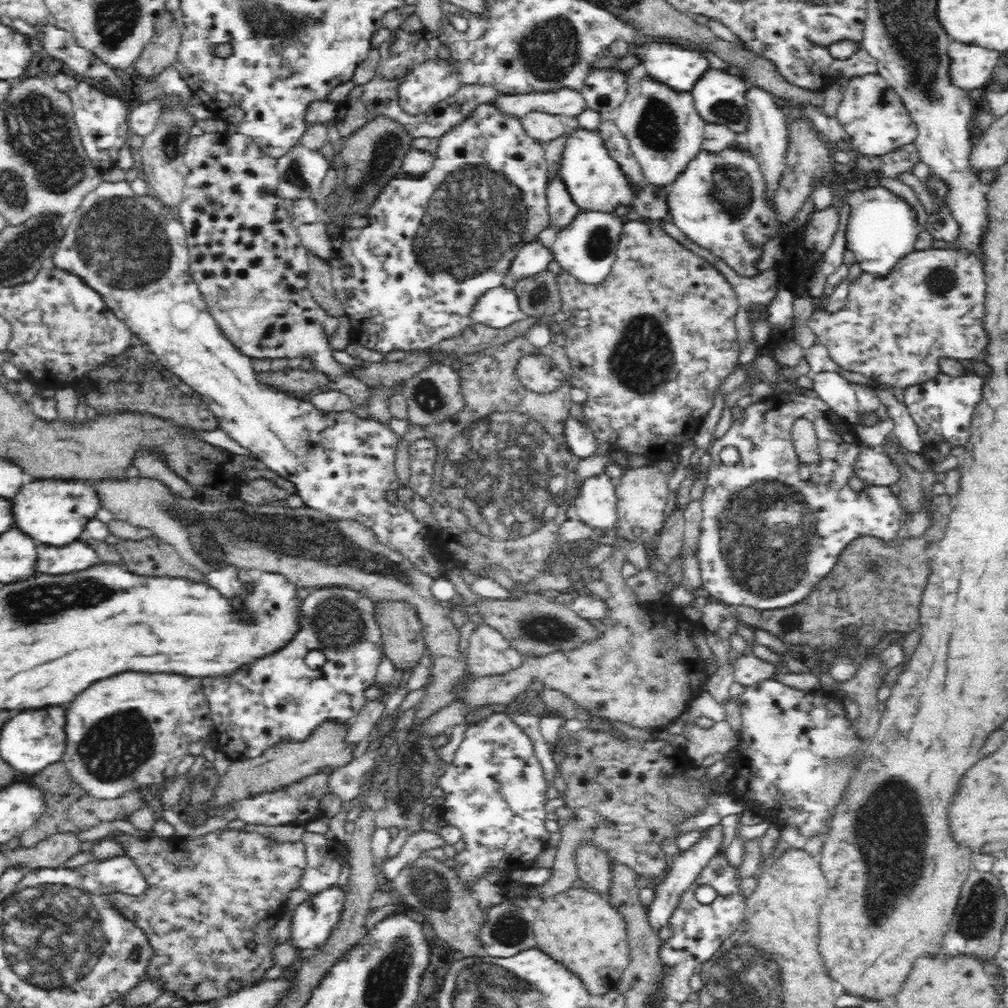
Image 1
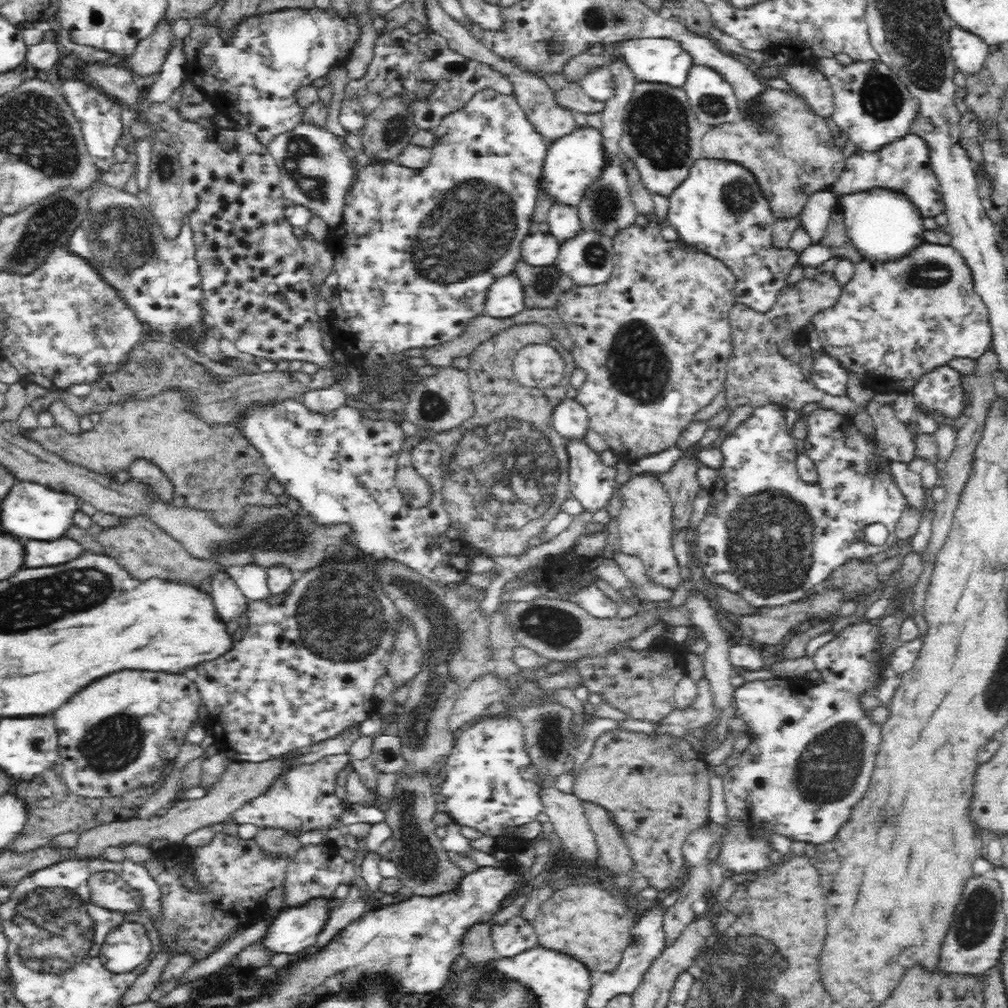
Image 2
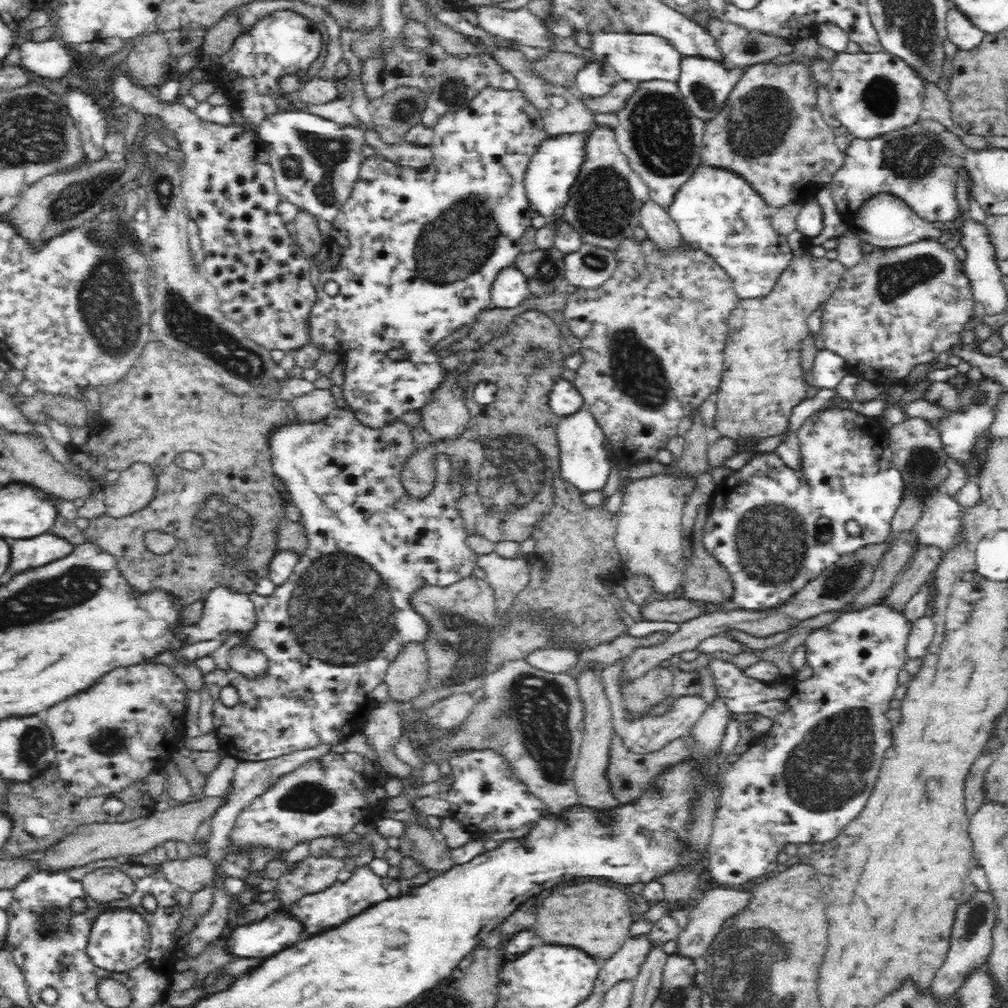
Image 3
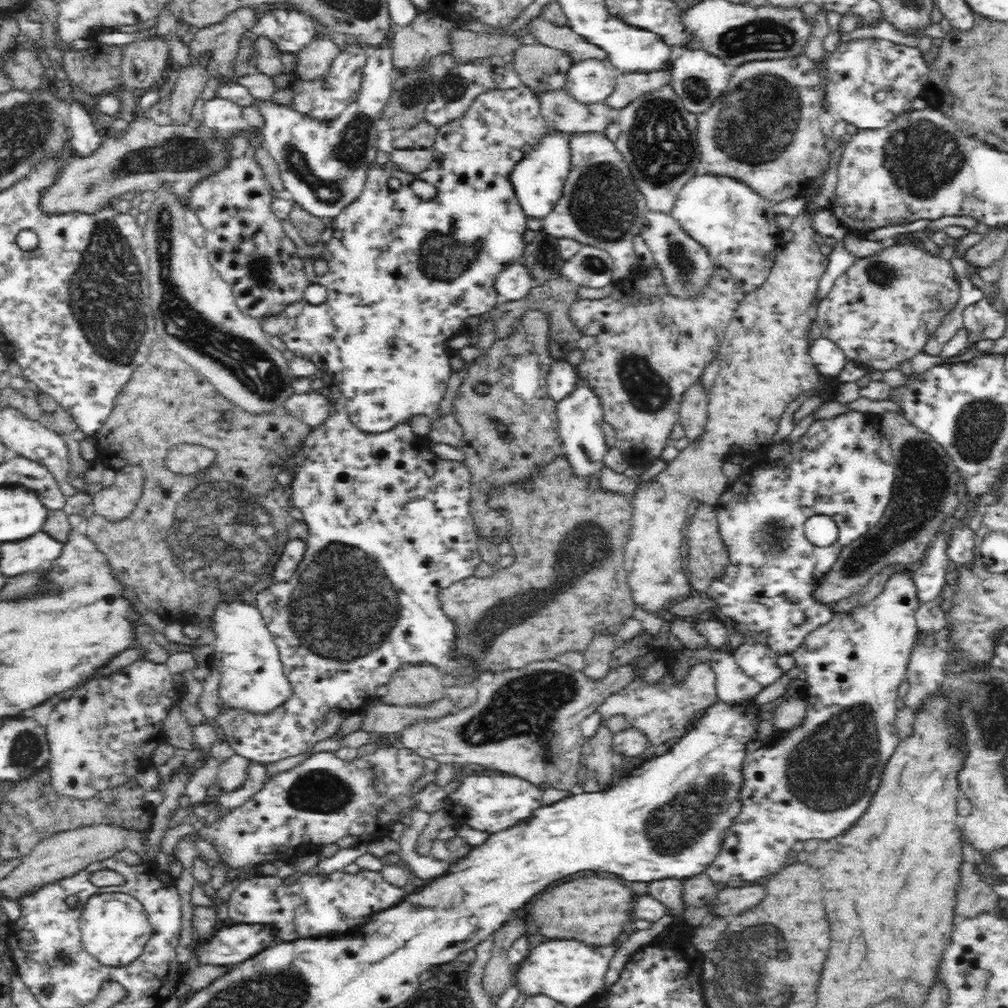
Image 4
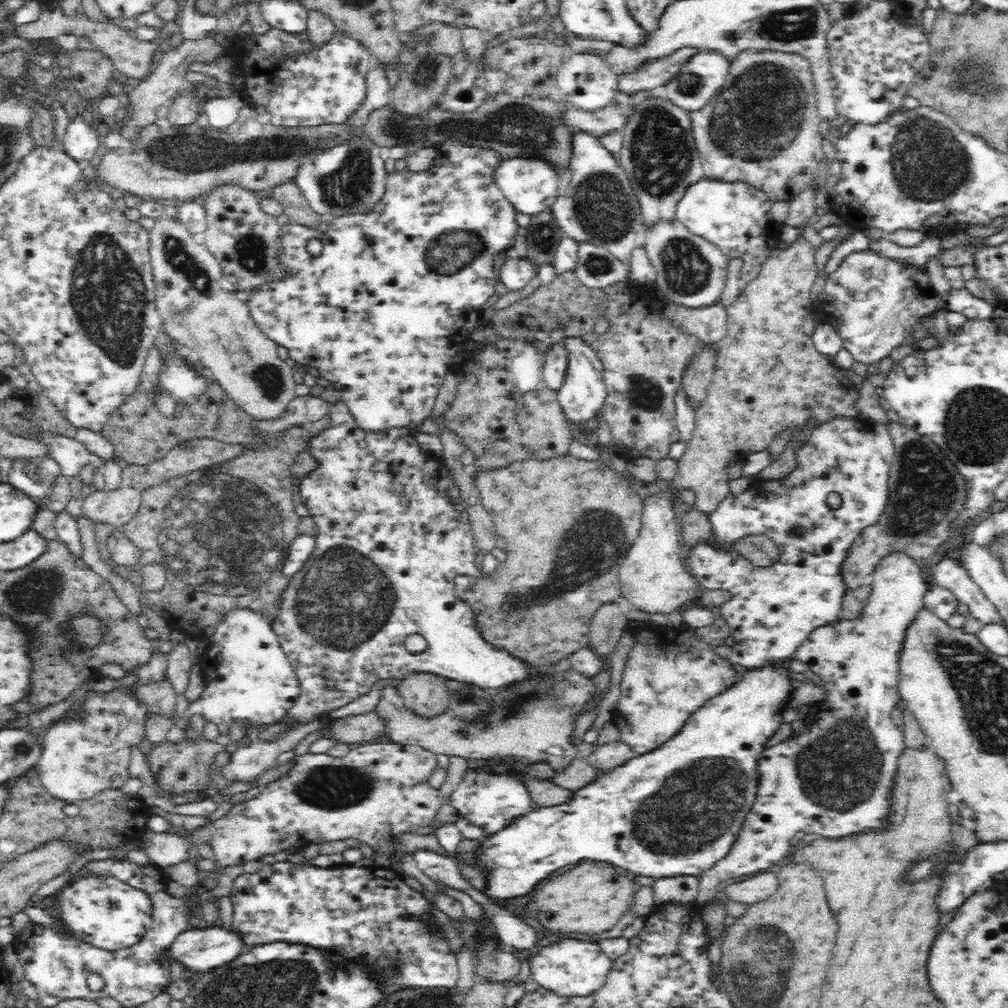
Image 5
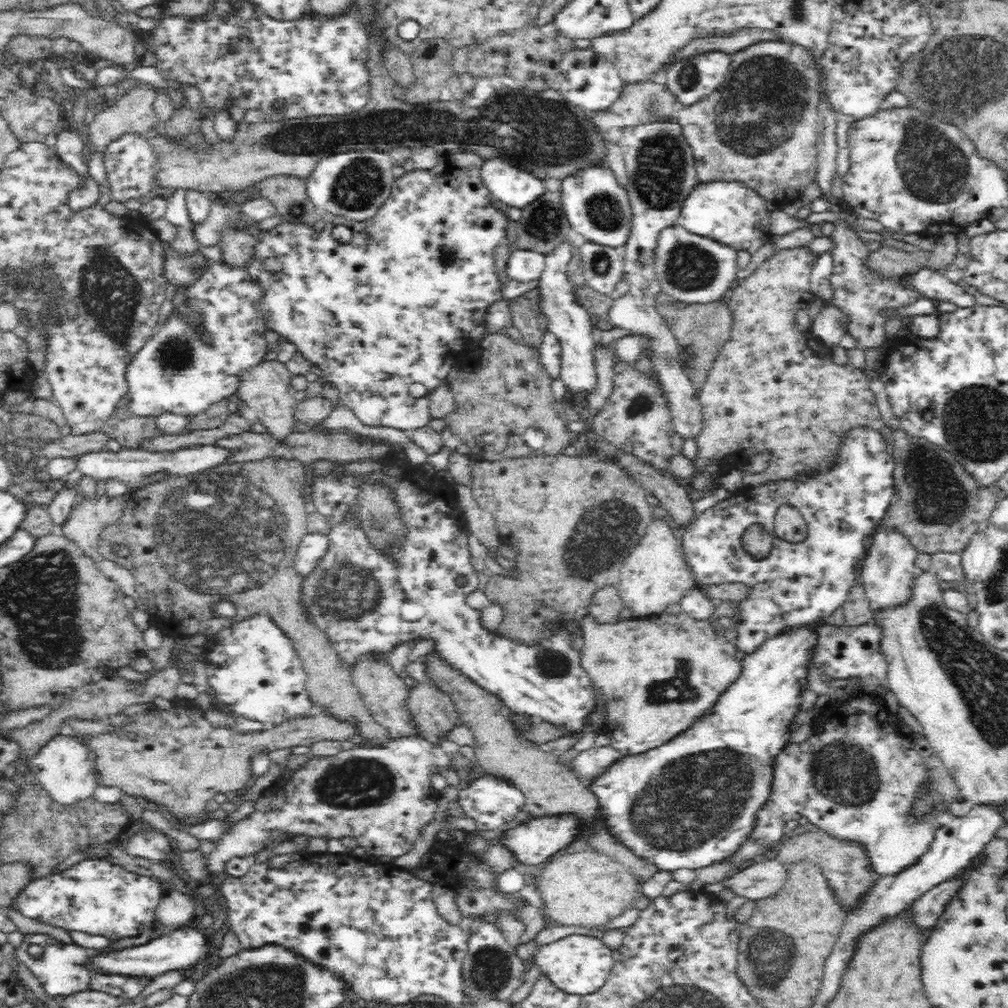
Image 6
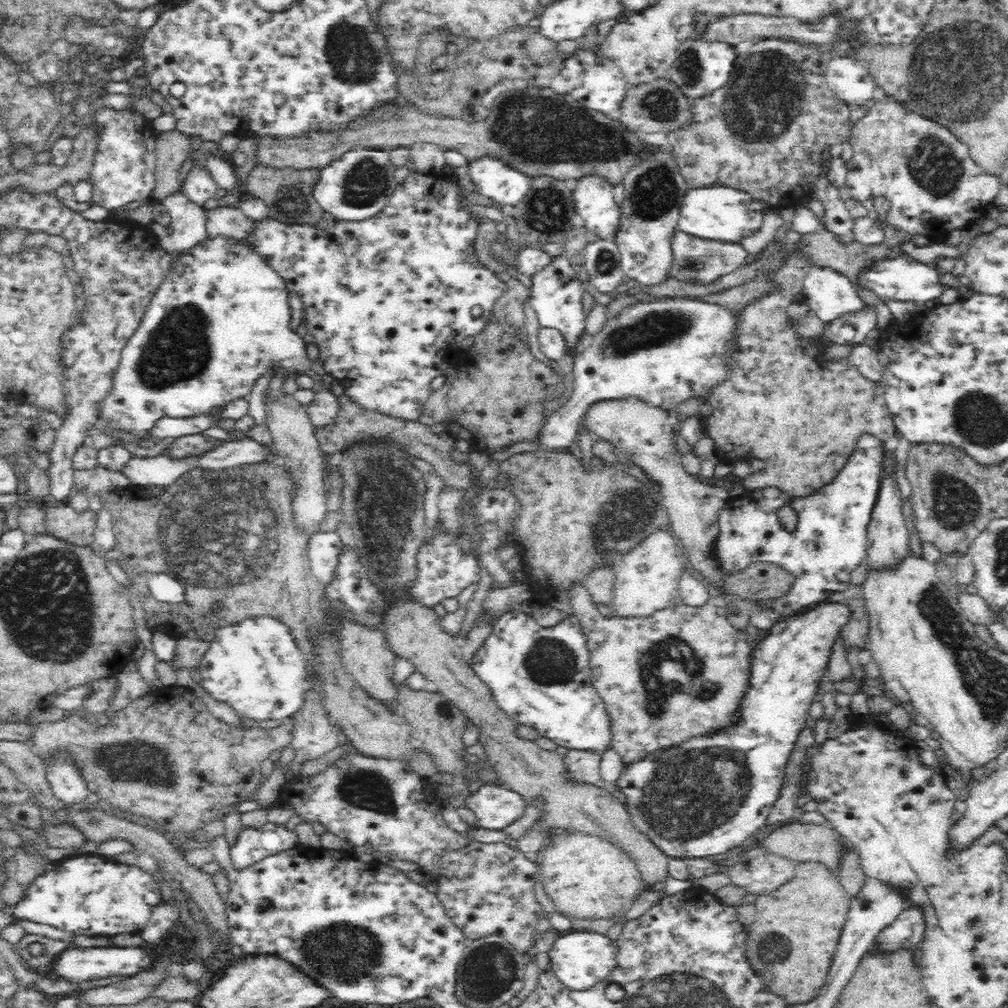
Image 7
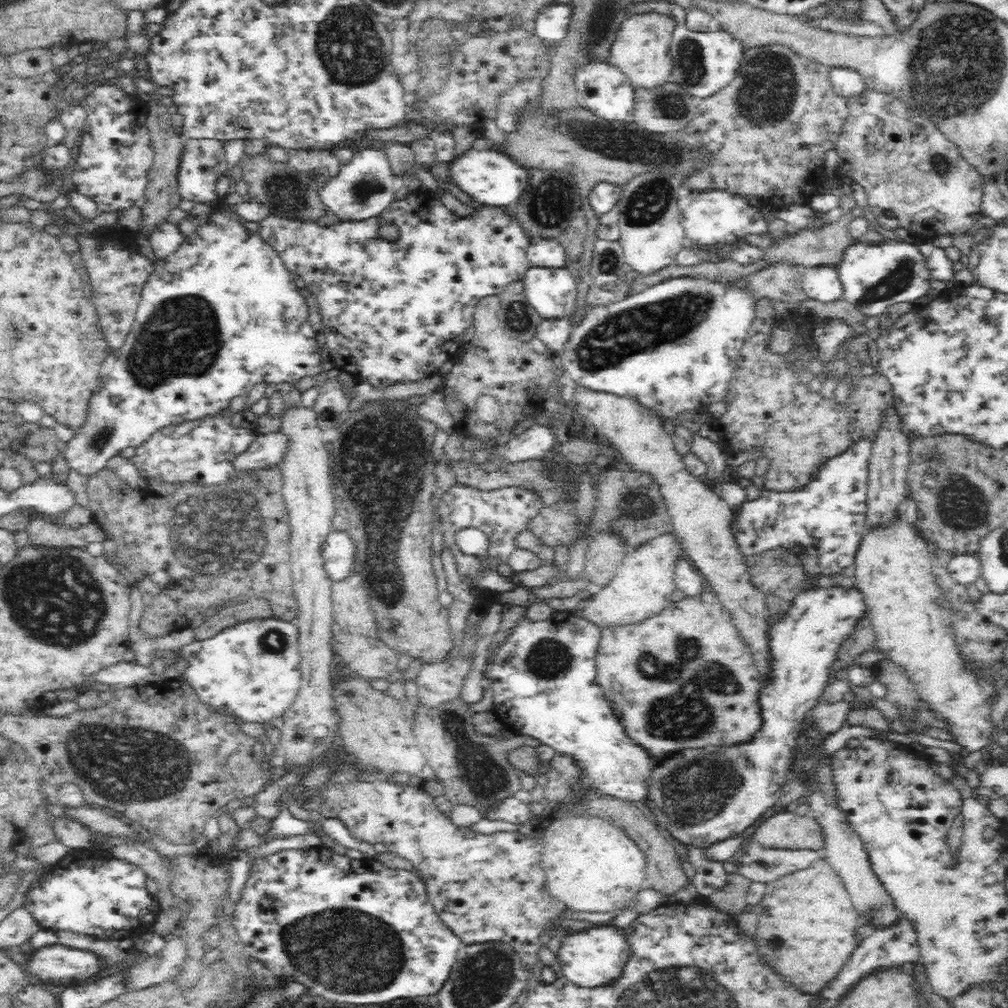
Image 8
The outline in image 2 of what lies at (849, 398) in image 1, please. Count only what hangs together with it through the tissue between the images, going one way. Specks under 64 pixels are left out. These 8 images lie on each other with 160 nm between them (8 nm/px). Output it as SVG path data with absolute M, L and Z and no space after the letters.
M822 353L814 359L814 372L811 382L816 388L830 394L843 394L849 371L831 354Z

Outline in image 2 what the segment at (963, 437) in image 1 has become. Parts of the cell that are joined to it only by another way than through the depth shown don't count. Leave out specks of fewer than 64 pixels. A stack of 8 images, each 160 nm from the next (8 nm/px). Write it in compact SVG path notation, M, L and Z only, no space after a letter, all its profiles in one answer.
M949 363L936 367L913 386L915 401L917 404L920 404L922 411L930 416L932 416L931 411L939 411L945 417L956 418L963 410L963 402L967 402L964 401L965 397L963 397L963 389L960 382L961 377L961 372L950 366Z

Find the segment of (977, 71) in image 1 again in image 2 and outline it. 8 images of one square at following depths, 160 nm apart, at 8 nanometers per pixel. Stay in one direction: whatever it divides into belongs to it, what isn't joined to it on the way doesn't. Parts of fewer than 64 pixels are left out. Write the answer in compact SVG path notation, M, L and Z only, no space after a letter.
M954 24L948 30L948 38L956 68L962 73L976 72L986 58L988 43L984 42L981 36L962 28L959 24Z

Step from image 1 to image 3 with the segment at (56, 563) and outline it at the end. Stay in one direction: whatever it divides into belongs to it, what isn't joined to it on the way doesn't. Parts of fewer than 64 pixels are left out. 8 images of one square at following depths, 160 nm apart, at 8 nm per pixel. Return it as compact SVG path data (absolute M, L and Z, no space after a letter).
M52 533L40 534L38 538L26 538L8 542L10 544L10 564L8 572L22 574L30 568L46 566L54 560L64 558L73 551L73 544L66 539L57 537Z

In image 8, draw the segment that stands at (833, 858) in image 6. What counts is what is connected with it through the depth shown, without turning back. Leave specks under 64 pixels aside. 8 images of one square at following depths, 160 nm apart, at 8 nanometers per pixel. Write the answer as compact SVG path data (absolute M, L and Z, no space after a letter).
M790 808L772 814L756 826L752 840L764 848L818 848L822 847L820 825L808 814L800 816Z

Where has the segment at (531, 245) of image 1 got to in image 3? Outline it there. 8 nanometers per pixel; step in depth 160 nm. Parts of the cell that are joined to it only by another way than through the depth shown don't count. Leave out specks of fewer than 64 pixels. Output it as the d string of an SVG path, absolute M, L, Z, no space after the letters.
M598 126L589 134L584 144L584 161L576 181L570 187L566 206L557 220L550 220L537 230L537 246L553 246L557 226L562 223L572 226L584 243L608 249L613 253L624 241L633 238L633 232L640 227L642 206L649 202L648 189L634 172L630 172L626 158L614 156L620 154L618 150L613 130Z

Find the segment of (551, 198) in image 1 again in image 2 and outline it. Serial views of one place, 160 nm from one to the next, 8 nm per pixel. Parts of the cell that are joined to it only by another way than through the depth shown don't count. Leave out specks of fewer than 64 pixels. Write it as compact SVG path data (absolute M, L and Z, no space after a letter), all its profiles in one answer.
M551 206L546 222L549 233L562 246L565 242L575 239L580 234L580 220L572 206Z

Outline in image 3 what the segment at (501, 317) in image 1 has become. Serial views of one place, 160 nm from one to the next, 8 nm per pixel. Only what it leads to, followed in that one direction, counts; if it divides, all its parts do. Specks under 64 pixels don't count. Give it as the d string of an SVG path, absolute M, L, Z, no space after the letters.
M516 266L502 269L492 286L492 300L496 307L510 308L534 294L522 270Z

